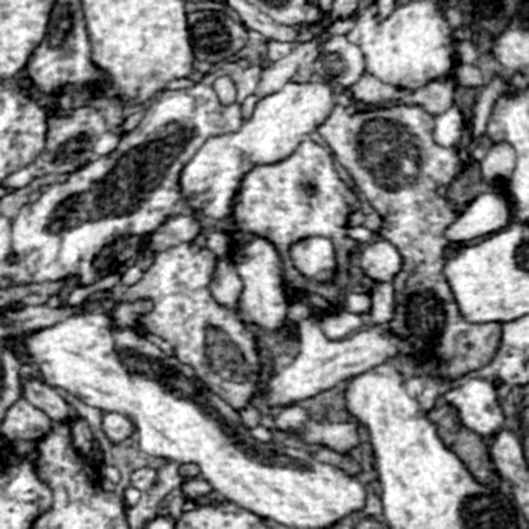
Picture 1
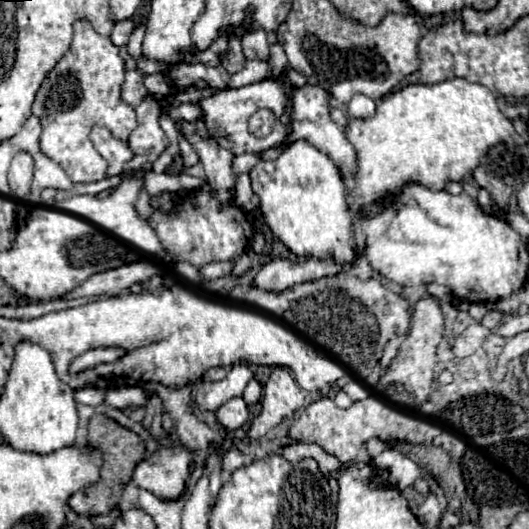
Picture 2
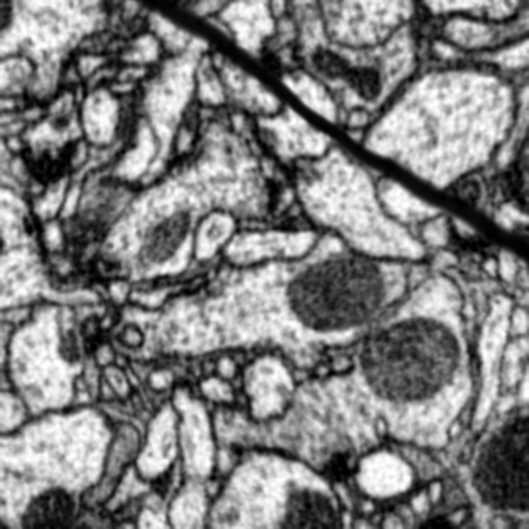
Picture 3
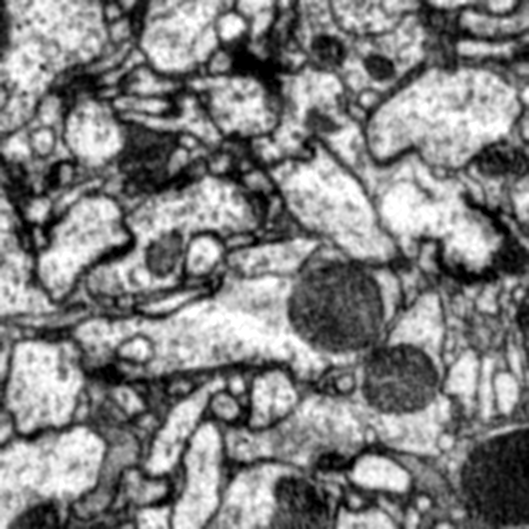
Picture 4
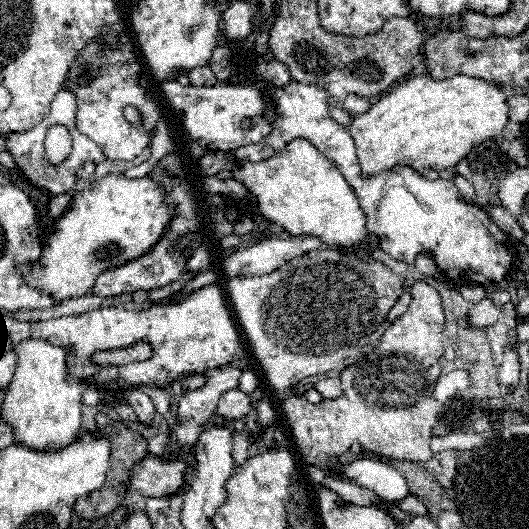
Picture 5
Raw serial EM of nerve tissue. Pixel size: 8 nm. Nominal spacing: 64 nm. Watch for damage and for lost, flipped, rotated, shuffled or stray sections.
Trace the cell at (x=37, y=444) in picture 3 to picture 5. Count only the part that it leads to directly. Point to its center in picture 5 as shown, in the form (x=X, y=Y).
(x=23, y=502)

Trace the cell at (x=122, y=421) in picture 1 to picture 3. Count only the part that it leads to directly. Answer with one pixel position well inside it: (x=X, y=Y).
(x=102, y=115)

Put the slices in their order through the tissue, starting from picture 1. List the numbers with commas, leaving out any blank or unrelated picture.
1, 3, 4, 5, 2

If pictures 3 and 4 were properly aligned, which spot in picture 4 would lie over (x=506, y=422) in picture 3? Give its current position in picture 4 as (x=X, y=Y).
(x=494, y=438)

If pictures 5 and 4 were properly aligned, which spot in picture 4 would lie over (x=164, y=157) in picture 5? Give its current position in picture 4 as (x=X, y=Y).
(x=136, y=170)

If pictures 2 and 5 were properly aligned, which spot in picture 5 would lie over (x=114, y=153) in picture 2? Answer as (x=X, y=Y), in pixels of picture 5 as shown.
(x=150, y=131)

